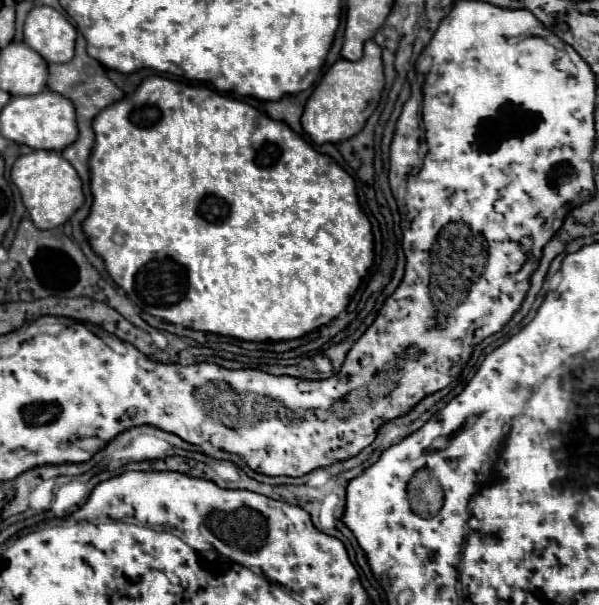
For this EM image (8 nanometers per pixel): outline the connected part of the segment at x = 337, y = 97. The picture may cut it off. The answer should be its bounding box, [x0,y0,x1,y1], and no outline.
[301,40,385,144]

